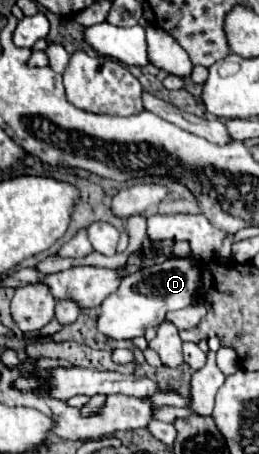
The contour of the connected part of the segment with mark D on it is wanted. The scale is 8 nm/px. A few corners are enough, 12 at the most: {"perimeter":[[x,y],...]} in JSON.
{"perimeter":[[191,257],[123,277],[101,303],[111,339],[157,329],[201,291]]}

